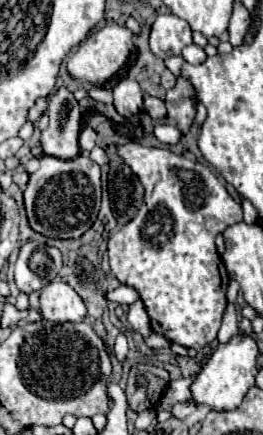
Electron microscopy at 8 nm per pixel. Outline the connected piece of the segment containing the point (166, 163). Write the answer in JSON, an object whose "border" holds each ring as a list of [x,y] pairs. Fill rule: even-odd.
{"border":[[[129,142],[119,148],[119,156],[139,176],[145,188],[145,196],[137,216],[109,238],[107,252],[109,252],[111,272],[121,284],[133,286],[139,292],[145,310],[149,314],[149,324],[153,332],[165,336],[169,342],[181,344],[185,348],[201,350],[217,338],[221,316],[227,306],[227,298],[223,294],[227,292],[229,276],[223,266],[223,260],[217,254],[215,236],[223,232],[227,226],[243,220],[241,204],[237,204],[227,194],[227,190],[221,186],[221,182],[217,180],[215,172],[209,166],[191,162],[185,156],[179,156],[167,148],[147,148]]]}

